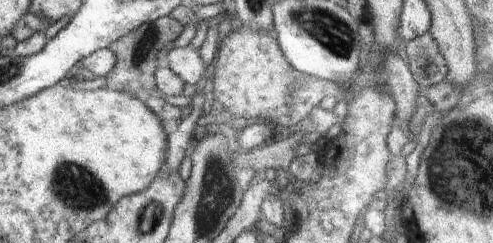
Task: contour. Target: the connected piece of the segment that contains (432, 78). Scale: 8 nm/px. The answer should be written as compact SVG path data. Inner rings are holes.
M429 32L408 43L406 61L412 78L419 87L438 84L445 81L448 76L445 58Z

